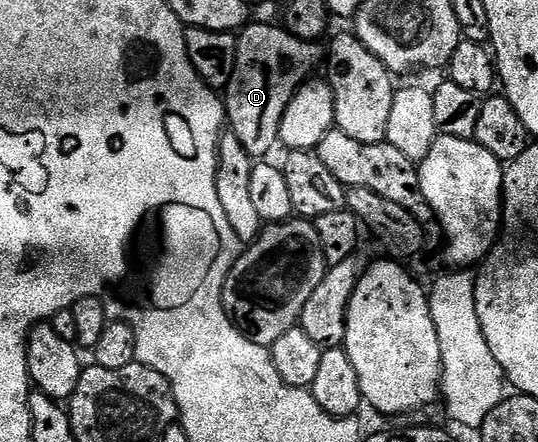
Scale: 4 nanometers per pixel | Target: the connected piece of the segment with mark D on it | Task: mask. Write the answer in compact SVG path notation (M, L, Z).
M251 21L242 28L238 35L236 69L232 73L232 81L224 89L224 106L229 134L240 141L244 153L250 155L251 160L265 160L269 156L266 154L279 146L280 121L298 88L311 78L310 70L318 63L318 46L317 42L309 39L296 38L282 25L273 27L270 23Z

